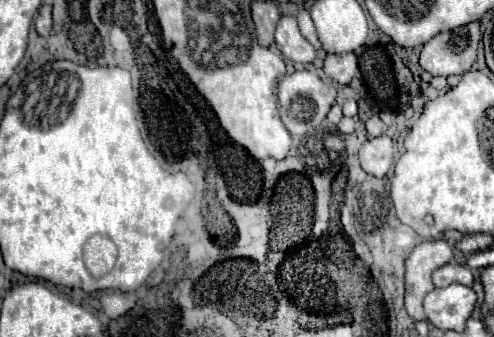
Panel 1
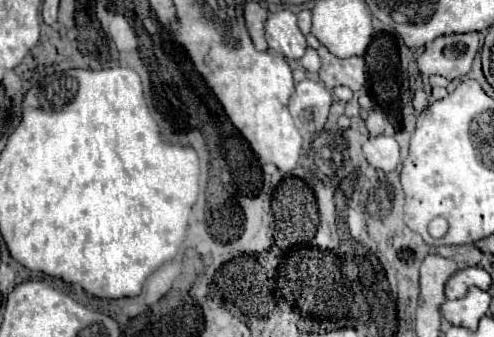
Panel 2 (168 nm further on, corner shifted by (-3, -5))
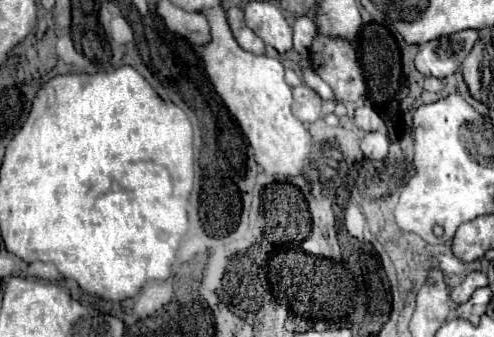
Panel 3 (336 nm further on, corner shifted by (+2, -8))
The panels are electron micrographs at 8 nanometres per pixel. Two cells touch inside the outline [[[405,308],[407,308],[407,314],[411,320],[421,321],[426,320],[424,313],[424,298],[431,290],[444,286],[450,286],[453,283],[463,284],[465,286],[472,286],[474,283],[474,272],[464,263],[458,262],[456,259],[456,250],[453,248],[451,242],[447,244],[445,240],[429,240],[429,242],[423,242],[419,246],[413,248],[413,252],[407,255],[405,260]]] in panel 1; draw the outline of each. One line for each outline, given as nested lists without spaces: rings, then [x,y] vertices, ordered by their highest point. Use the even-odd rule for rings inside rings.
[[[429,240],[413,248],[405,260],[405,308],[411,320],[426,320],[424,298],[433,285],[432,274],[441,266],[456,259],[456,250],[451,242]]]
[[[457,259],[448,262],[445,266],[441,266],[432,274],[433,285],[436,288],[450,286],[453,283],[472,286],[474,280],[474,272],[464,263],[458,262]]]

